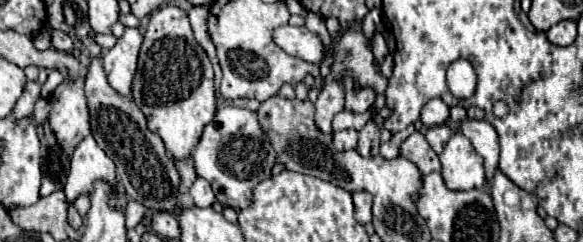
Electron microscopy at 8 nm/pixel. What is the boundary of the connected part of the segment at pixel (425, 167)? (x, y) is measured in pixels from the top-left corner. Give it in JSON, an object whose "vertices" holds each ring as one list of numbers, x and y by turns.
{"vertices":[[418,130,412,136,406,138,406,142,400,146,400,152,402,152,404,158,414,162,424,176,442,168,440,160,438,160,438,154,430,148,424,134,418,132]]}

